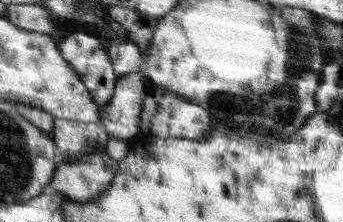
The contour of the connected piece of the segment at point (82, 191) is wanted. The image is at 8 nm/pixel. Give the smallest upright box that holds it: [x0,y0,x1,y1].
[49,153,123,201]

